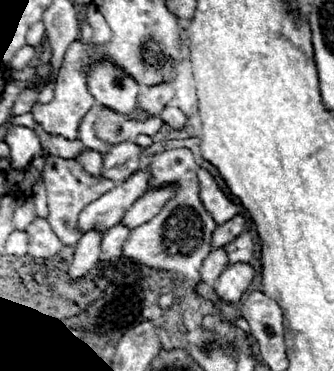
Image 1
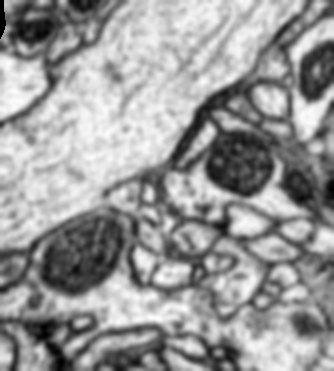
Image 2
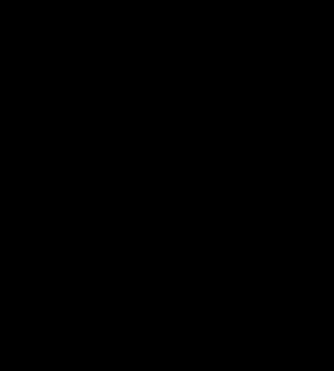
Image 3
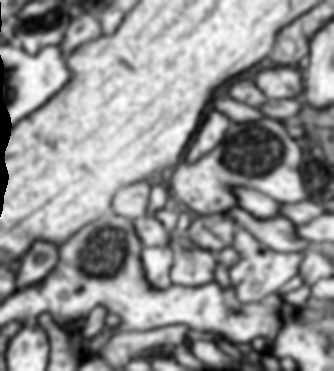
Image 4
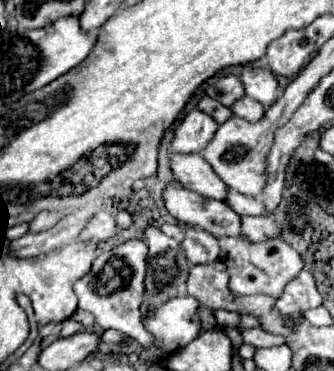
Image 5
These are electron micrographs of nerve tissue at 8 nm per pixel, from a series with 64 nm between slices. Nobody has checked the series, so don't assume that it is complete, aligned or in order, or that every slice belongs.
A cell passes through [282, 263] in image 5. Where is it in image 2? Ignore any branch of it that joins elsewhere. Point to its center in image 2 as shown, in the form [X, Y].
[237, 286]

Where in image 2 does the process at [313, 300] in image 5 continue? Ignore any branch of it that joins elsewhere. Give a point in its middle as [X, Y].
[285, 273]

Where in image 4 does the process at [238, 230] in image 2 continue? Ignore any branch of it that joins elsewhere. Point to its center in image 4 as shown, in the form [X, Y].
[253, 201]

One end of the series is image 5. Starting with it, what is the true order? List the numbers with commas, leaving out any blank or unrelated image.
5, 1, 4, 2

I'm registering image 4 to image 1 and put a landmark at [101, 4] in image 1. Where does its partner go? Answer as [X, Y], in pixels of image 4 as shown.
[81, 322]

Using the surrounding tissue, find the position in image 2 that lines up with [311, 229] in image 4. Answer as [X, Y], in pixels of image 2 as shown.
[291, 241]

